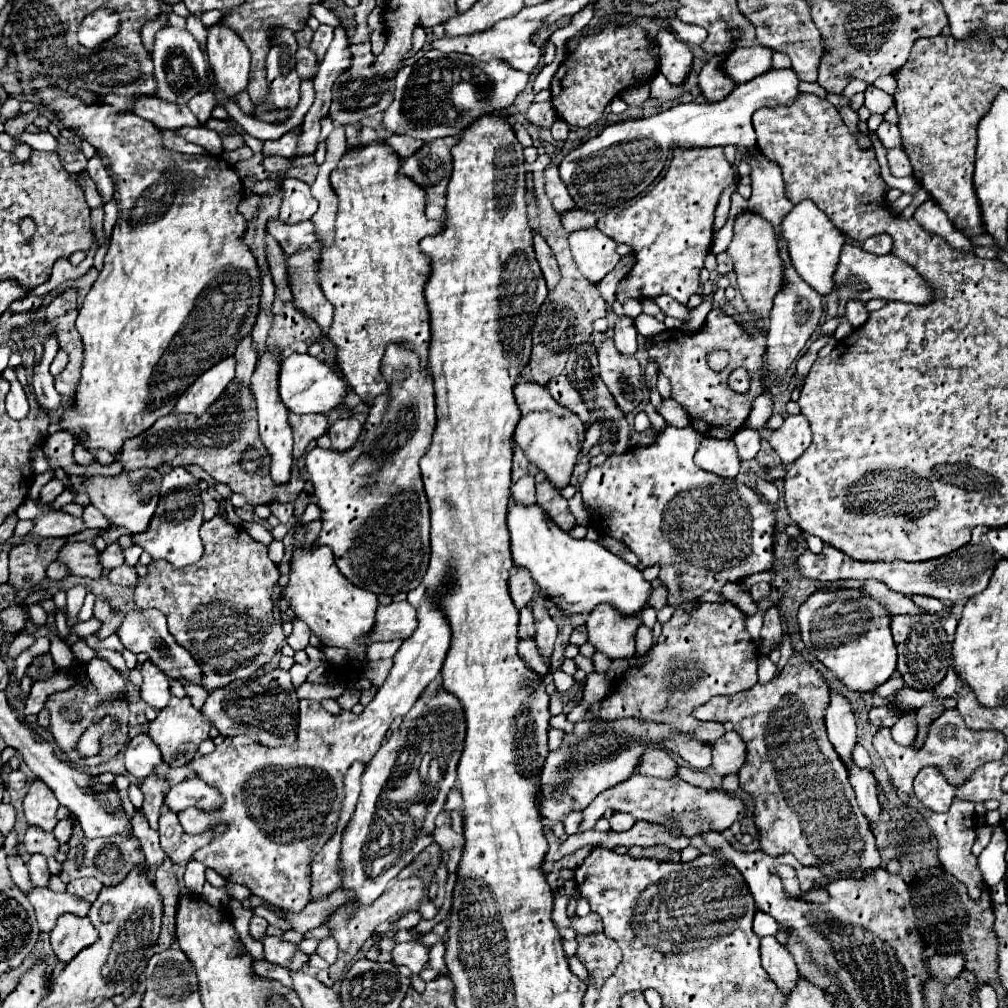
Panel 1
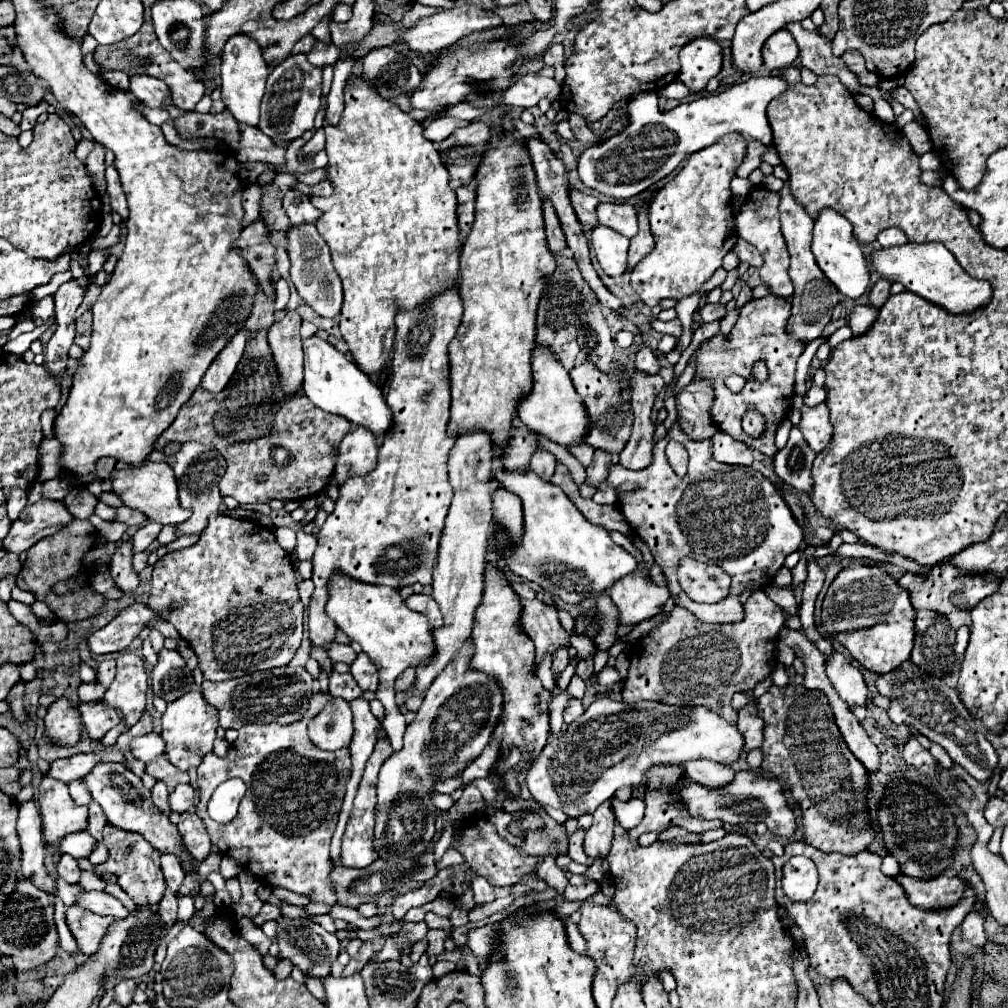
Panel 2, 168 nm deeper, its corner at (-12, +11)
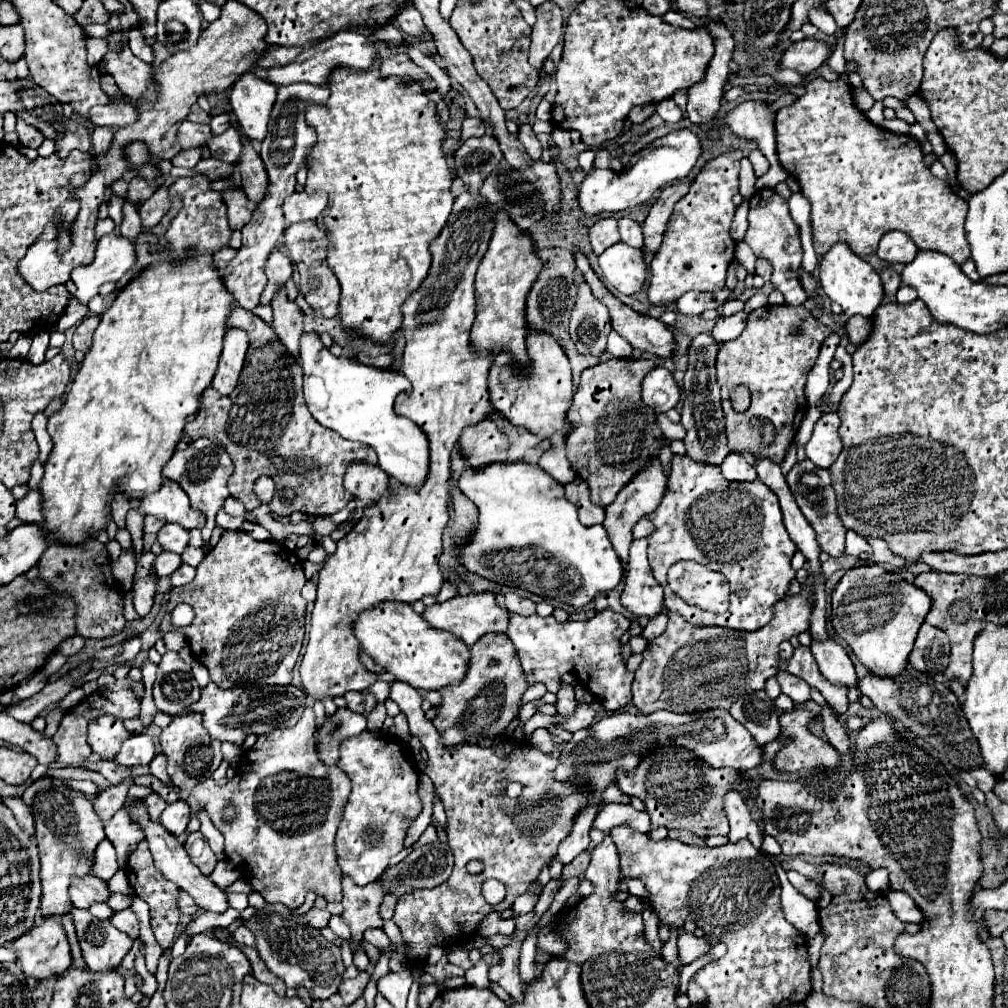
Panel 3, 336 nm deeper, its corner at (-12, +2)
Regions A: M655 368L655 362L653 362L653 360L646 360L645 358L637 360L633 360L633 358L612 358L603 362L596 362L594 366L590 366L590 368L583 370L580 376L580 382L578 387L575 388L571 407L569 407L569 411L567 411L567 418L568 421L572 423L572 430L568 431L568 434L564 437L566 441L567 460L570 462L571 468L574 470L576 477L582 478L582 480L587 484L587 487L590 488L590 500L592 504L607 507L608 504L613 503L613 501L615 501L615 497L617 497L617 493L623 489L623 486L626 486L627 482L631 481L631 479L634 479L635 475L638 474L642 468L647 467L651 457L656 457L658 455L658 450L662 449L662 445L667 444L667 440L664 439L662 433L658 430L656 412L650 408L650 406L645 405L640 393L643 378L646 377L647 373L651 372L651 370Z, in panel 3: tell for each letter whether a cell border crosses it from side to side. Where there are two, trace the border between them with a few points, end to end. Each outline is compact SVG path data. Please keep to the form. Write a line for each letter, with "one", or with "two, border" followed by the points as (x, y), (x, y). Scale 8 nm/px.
A: one

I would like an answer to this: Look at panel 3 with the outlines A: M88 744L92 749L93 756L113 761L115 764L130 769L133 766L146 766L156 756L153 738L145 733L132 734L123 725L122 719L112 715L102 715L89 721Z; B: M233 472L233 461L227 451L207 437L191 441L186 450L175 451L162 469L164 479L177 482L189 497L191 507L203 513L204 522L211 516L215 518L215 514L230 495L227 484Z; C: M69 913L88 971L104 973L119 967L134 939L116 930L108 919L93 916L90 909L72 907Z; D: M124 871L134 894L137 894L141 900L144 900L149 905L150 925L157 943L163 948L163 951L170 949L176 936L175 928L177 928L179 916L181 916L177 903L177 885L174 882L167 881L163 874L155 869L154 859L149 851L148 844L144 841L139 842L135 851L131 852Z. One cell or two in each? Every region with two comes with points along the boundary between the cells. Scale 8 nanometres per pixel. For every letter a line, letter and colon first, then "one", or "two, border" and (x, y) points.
A: two, border (132, 735), (121, 744), (112, 760)
B: one
C: one
D: one

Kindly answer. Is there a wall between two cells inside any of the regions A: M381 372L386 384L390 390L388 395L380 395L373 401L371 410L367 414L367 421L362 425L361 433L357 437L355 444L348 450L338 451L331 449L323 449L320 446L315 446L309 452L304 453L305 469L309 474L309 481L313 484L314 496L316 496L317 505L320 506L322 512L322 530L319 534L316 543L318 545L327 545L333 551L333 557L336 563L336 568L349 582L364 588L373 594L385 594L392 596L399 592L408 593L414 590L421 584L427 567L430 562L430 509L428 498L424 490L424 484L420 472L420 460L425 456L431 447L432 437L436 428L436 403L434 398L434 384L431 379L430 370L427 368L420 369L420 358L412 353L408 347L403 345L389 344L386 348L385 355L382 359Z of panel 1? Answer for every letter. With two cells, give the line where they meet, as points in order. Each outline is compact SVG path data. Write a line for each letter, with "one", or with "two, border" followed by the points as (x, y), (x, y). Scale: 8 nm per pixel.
A: one

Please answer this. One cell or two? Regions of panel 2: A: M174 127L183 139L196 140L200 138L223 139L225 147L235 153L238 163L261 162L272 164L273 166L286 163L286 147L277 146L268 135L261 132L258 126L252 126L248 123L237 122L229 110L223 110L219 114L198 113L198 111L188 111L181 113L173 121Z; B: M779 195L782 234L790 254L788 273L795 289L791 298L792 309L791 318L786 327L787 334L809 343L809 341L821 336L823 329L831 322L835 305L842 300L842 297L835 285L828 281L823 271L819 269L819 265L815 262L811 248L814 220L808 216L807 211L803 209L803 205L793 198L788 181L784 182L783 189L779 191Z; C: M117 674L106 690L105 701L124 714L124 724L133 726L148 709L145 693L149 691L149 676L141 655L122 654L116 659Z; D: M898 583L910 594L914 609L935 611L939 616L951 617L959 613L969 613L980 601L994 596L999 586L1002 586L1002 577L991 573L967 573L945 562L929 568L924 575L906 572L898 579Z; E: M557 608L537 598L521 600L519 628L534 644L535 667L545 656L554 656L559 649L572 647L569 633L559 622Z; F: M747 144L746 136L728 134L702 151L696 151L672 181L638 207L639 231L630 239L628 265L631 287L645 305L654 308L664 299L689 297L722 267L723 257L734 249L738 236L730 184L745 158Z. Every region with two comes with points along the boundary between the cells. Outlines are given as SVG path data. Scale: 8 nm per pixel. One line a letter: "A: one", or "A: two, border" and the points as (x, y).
A: two, border (238, 122), (239, 140), (238, 146), (234, 151)
B: one
C: one
D: one
E: one
F: two, border (648, 201), (647, 214), (654, 246), (629, 271)

